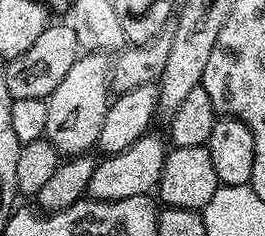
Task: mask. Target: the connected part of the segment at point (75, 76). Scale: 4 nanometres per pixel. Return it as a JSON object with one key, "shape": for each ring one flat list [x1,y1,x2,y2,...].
{"shape":[[99,51,77,55,74,66,62,78,58,90,49,96,46,110,46,139,60,151,61,157,71,158,91,153,100,143,102,122,110,103,110,60]]}

